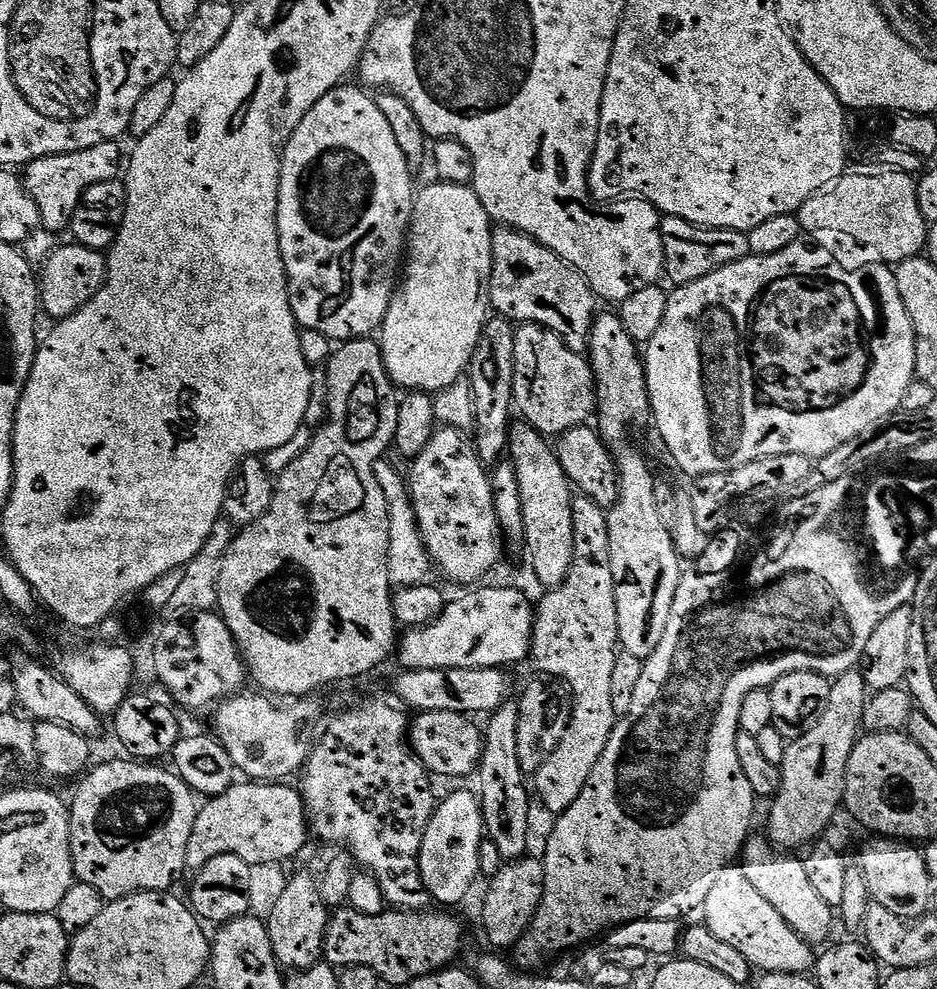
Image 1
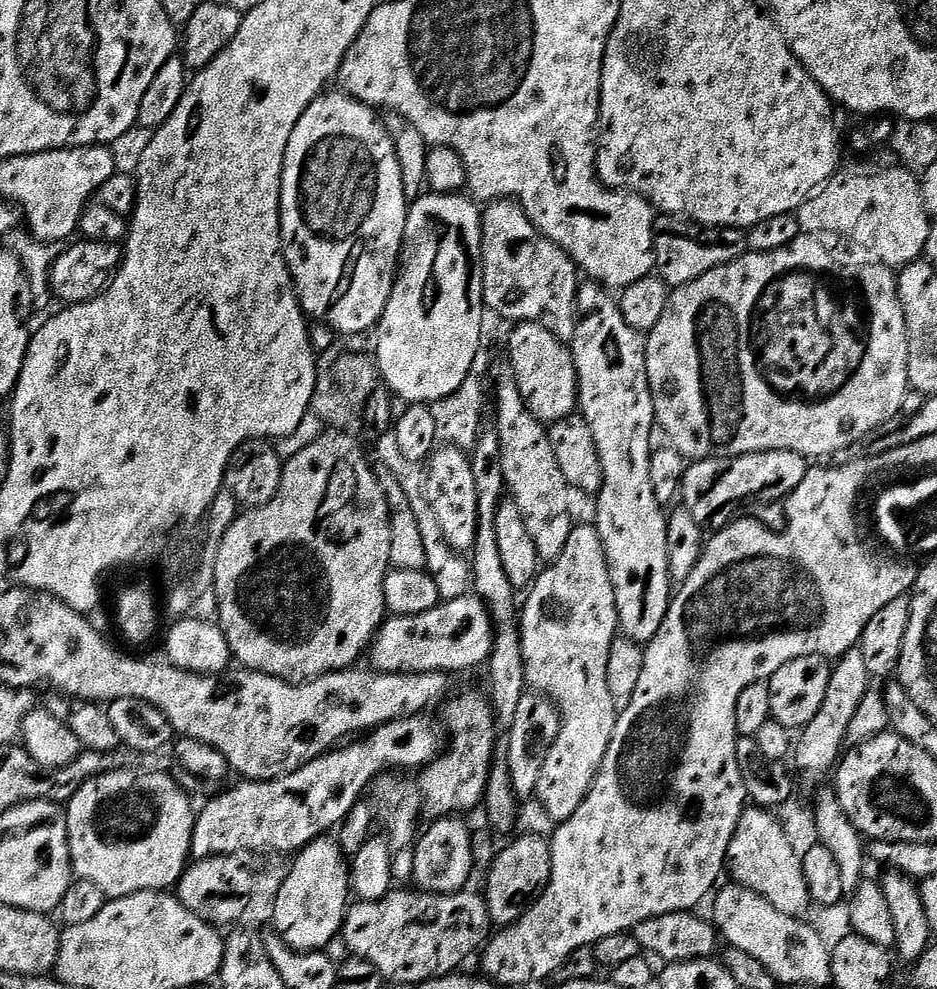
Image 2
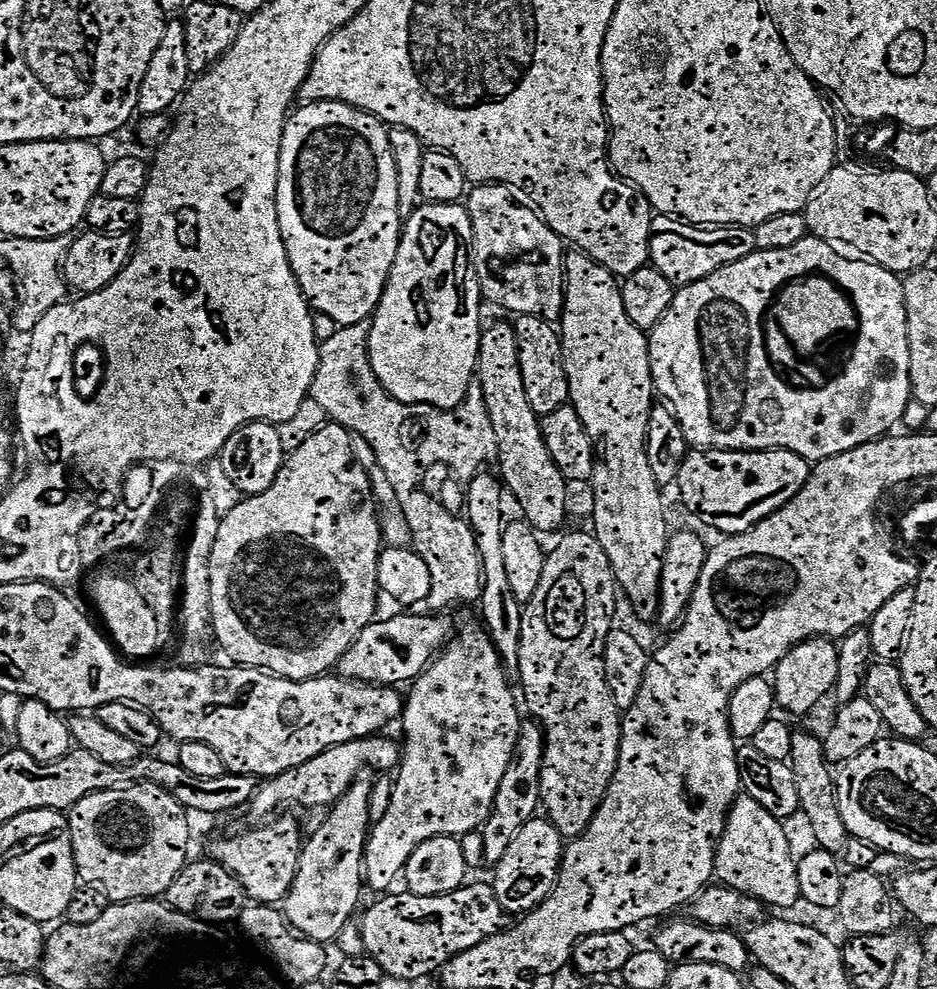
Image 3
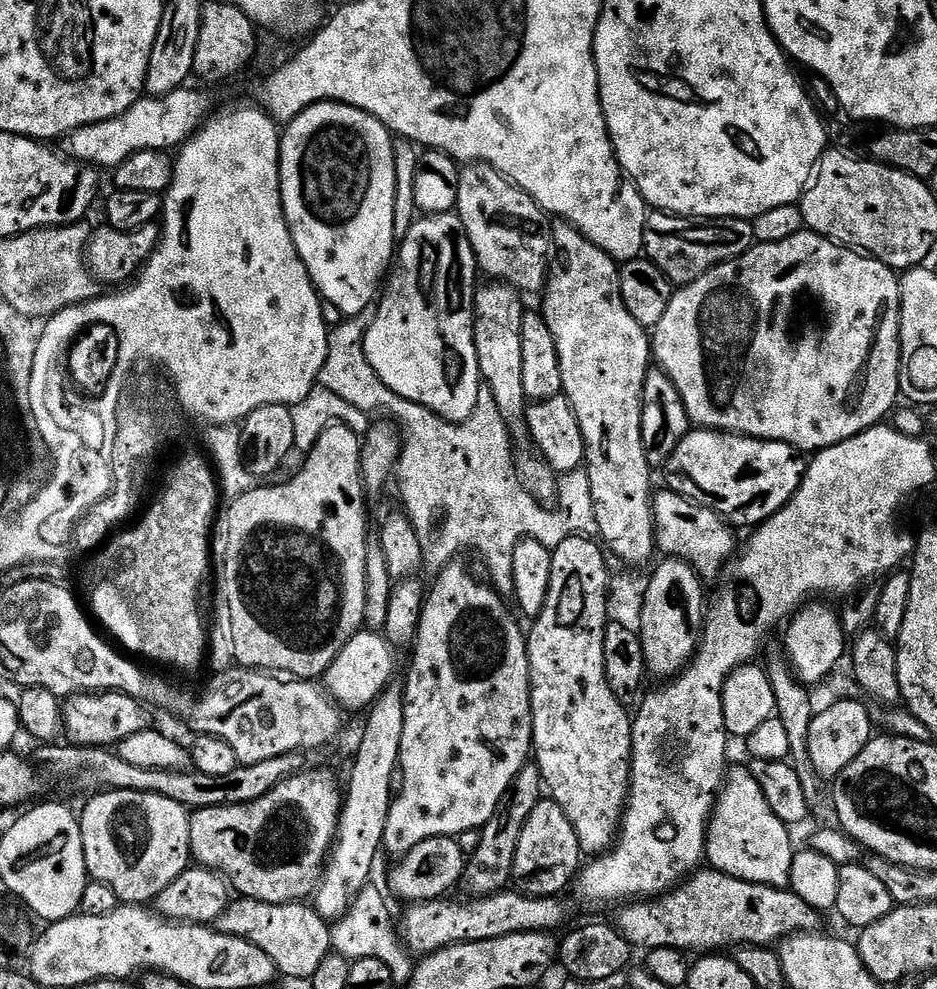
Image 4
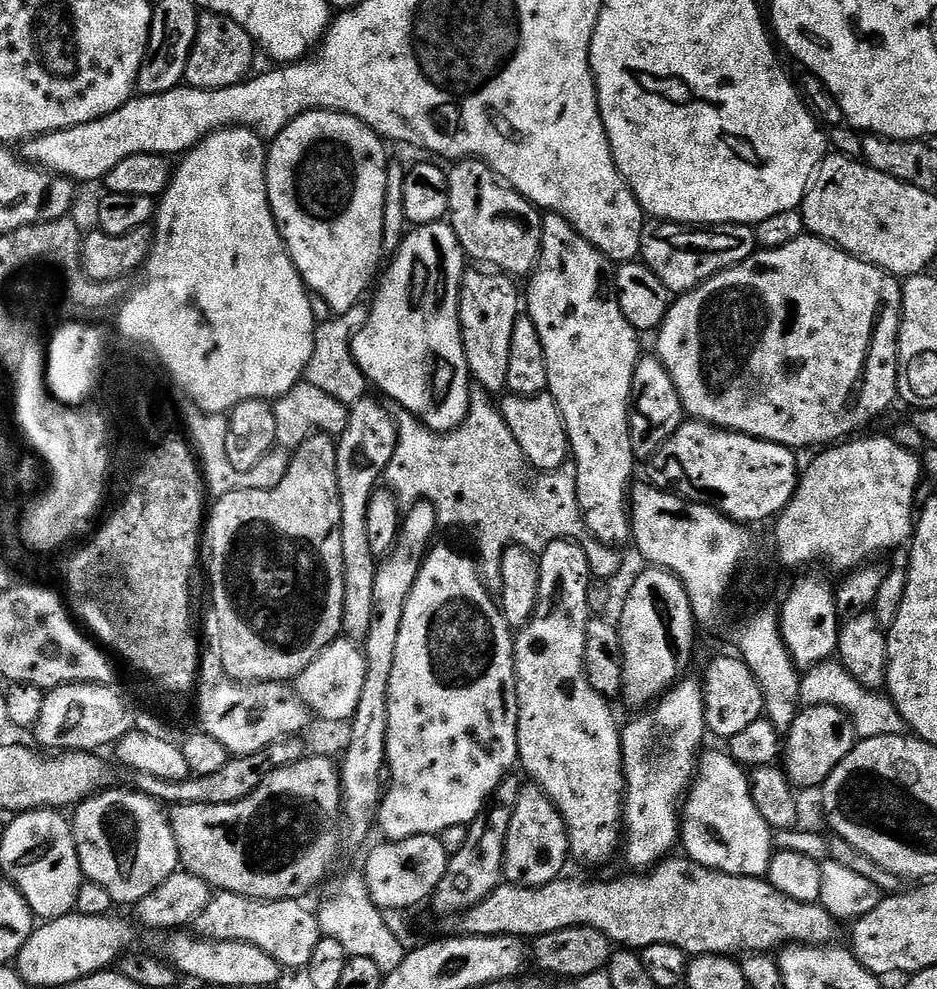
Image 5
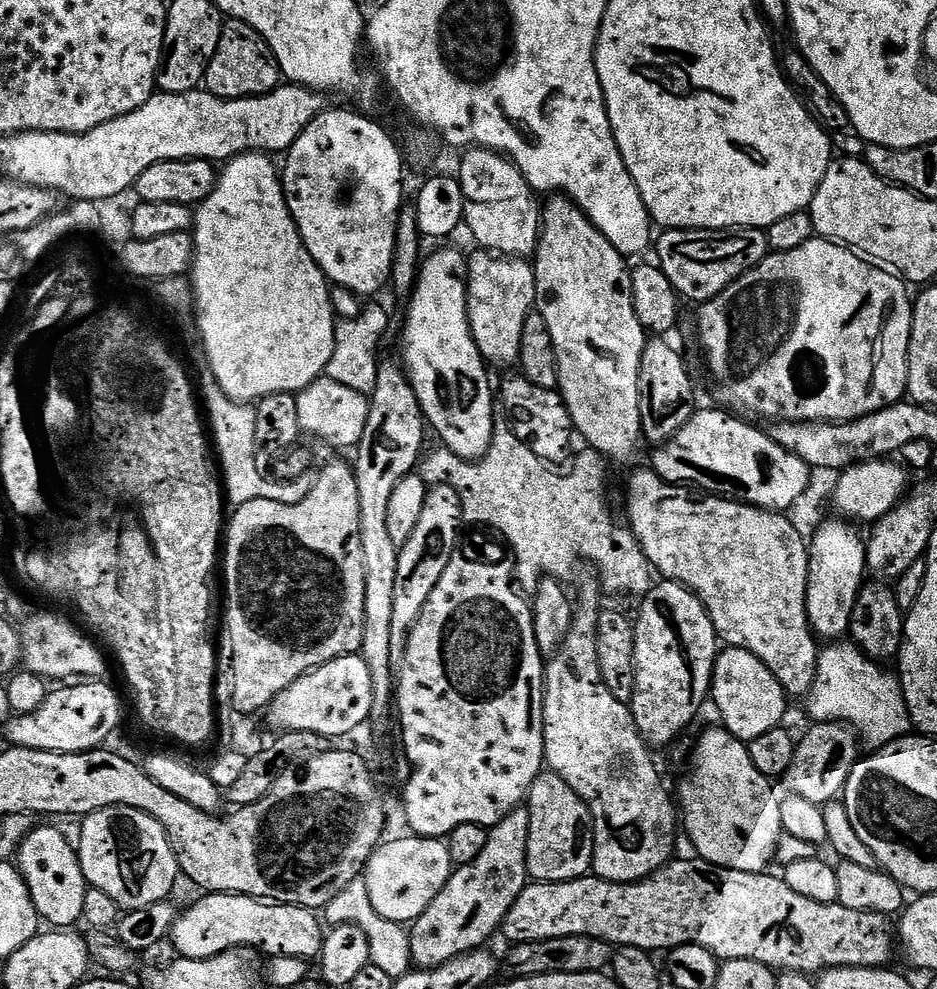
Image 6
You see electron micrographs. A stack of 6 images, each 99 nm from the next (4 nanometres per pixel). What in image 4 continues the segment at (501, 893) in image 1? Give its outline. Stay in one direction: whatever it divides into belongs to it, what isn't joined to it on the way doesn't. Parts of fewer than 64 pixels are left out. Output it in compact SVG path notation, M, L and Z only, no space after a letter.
M541 798L538 806L534 806L530 818L526 818L526 826L522 830L522 838L518 842L518 850L514 854L511 883L514 885L515 891L523 892L524 895L533 898L537 896L559 897L561 895L560 891L571 880L573 883L574 877L581 871L581 868L582 853L580 843L576 837L576 831L570 826L570 818L566 818L566 814L558 807L555 800Z

